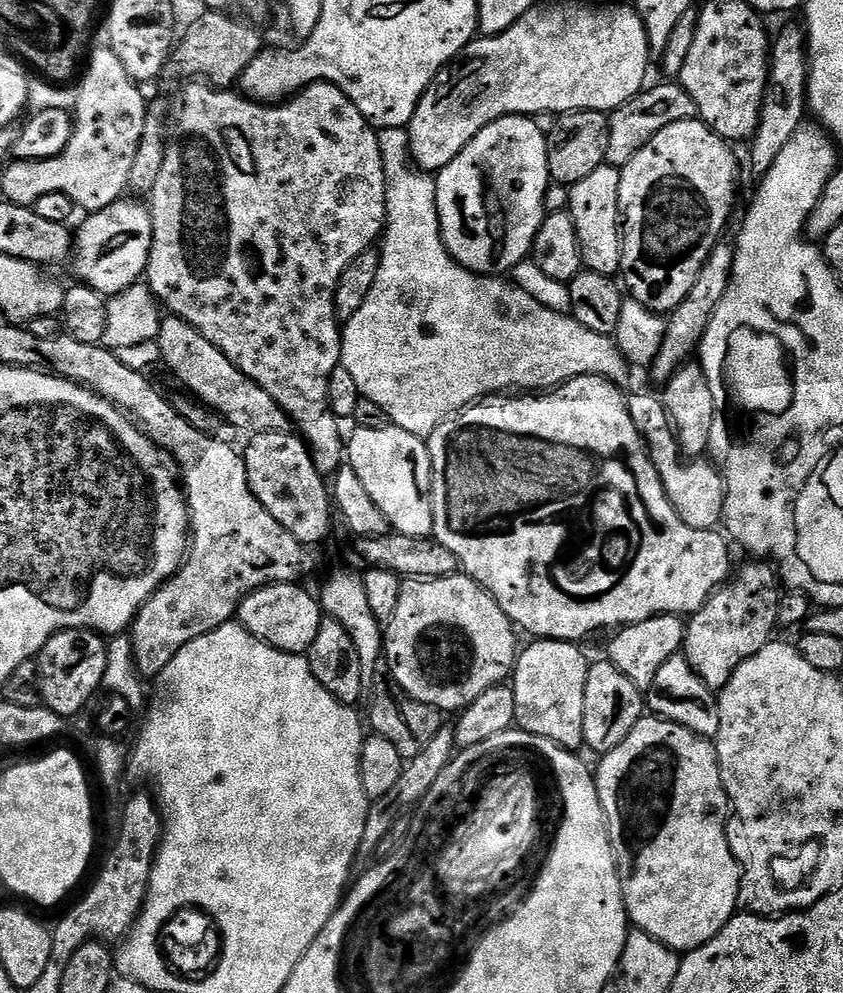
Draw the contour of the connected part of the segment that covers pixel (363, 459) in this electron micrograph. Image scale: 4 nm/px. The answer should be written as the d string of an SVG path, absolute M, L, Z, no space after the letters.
M395 426L382 430L356 428L353 433L346 440L347 467L358 474L374 506L386 514L389 529L410 538L431 537L434 518L430 496L432 471L427 443L421 437Z

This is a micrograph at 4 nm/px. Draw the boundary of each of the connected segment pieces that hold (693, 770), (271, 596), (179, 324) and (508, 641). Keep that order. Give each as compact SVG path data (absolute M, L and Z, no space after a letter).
M648 714L638 722L638 726L634 726L634 730L630 730L630 734L626 734L626 738L617 748L603 753L599 760L600 765L595 765L594 768L596 789L598 790L600 805L604 811L608 837L616 855L616 869L620 872L624 909L628 911L629 921L639 931L650 934L650 938L662 942L677 954L687 954L695 950L695 948L702 947L706 942L714 939L729 924L732 917L737 915L736 903L740 893L740 863L738 863L736 855L732 853L728 845L726 817L729 815L730 805L728 795L724 793L724 787L722 786L715 743L711 739L695 736L690 730L686 730L674 722L662 720L659 716Z
M267 584L265 588L254 590L240 603L238 622L254 638L266 642L283 652L303 656L314 646L314 637L318 635L318 626L325 620L320 601L306 589L294 584Z
M165 315L160 320L160 332L155 338L160 348L160 359L163 366L172 371L172 376L205 408L217 412L226 422L230 422L236 428L237 433L251 438L258 434L278 434L279 432L293 431L294 425L286 413L280 409L222 350L218 350L198 330L194 330L181 316Z
M457 574L437 580L405 579L400 586L394 618L387 620L384 628L383 659L392 679L410 698L426 706L434 706L445 714L459 714L474 702L474 698L511 677L518 655L516 636L517 629L502 606L498 606L492 595L469 576Z

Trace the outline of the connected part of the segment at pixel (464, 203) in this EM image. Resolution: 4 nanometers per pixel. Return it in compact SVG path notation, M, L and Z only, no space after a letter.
M503 116L486 126L439 172L436 178L436 213L440 236L456 263L482 276L500 276L527 261L534 238L542 226L544 199L550 183L548 175L548 137L538 130L531 116Z

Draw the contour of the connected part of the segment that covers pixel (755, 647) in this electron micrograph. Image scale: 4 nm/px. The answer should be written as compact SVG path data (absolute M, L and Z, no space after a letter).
M748 562L735 569L729 579L725 580L712 597L697 612L691 613L686 624L682 654L688 660L692 673L707 688L719 690L730 682L734 670L746 662L746 658L754 658L758 650L762 650L773 639L772 631L777 631L778 606L782 595L782 581L779 572L768 562Z

